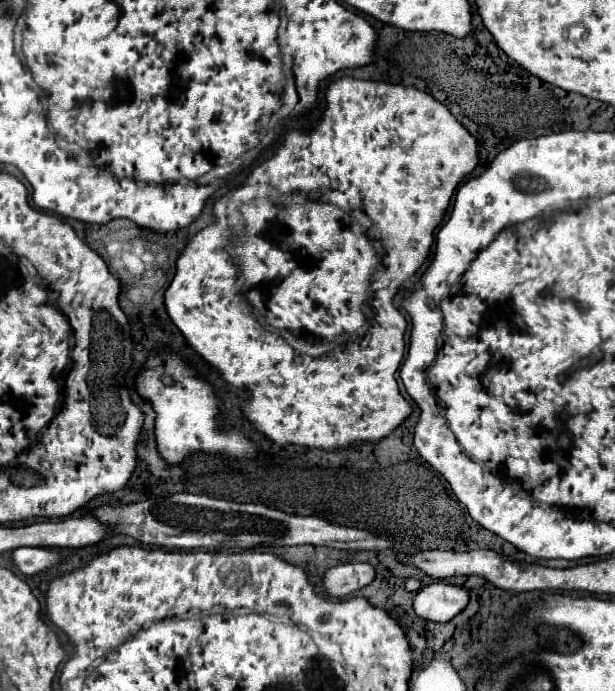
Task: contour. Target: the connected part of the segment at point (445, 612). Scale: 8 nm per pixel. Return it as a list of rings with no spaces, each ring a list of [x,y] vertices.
[[[435,582],[421,588],[415,596],[415,612],[433,622],[449,622],[469,604],[469,590],[455,584]]]

